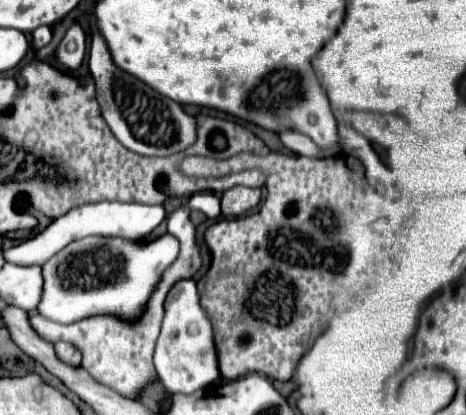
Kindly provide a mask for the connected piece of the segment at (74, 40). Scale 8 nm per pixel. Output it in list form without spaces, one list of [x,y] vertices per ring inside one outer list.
[[[72,24],[54,52],[56,62],[76,72],[82,66],[84,54],[86,54],[86,34],[82,32],[80,24]]]

